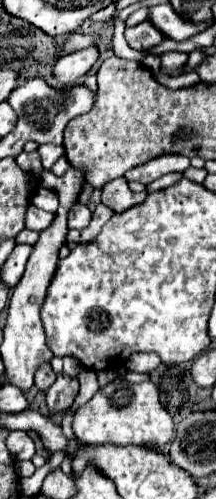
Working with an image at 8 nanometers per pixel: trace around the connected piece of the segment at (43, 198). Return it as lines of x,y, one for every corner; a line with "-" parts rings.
40,188
32,197
31,202
47,212
55,213
59,206
58,195
49,189

